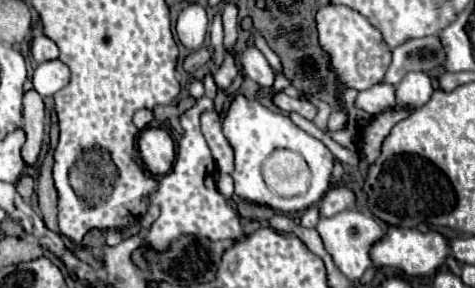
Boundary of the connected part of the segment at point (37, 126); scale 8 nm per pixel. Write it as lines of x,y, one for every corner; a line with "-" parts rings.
34,89
24,93
24,131
26,145
22,147
22,157
26,165
36,165
44,139
44,103

